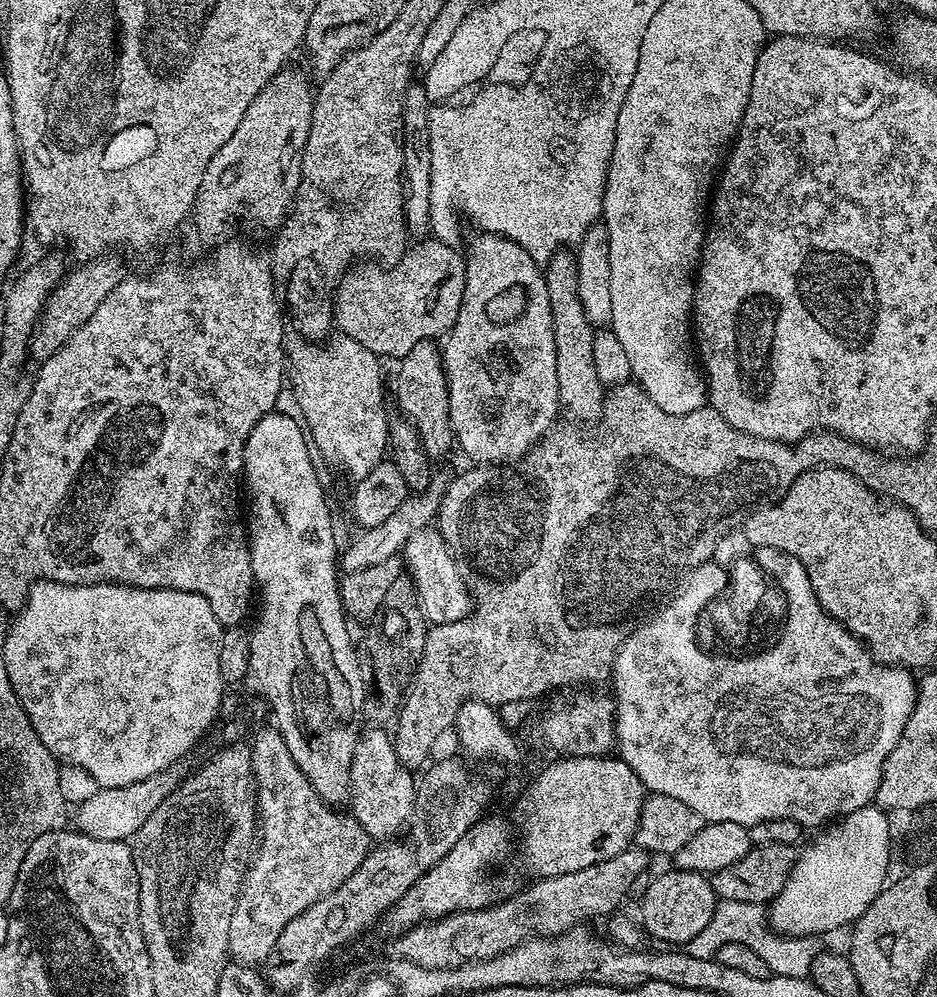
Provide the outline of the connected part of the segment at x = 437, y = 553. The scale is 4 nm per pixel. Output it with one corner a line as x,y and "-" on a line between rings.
429,526
418,530
410,542
406,542
402,553
407,575
416,584
416,595
420,597
420,608
429,625
458,622
469,615
474,601
467,583
458,571
456,558
448,549
448,543
440,535
439,527

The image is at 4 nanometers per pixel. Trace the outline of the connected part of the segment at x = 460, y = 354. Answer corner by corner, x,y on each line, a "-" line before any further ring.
481,231
480,236
476,236
468,244
468,252
466,251
466,290
462,294
462,306
458,310
458,318
454,322
454,326
446,334
446,339
442,344
442,355
444,358
444,373
448,379
448,397
450,398
450,422
454,433
455,443
461,448
466,455
469,456
471,463
476,466
504,466
509,462
515,462
521,459
539,442
539,440
547,434
551,428
557,423
556,412
561,411
560,395
558,394
558,366
556,365
556,355
554,354
554,318
550,314
550,294
546,294
546,278
542,271
541,265
534,262
534,258
530,258
530,254
526,254
526,250
522,250
522,246
518,246
518,242
514,242
505,236
495,236
492,232

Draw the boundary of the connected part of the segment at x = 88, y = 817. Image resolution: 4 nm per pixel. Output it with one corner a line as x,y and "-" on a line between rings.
187,759
179,760
166,766
166,770
158,770
158,774
150,774
150,778
142,778
142,782
134,782
130,786
96,790
93,796
81,802
76,812
75,827
90,838
131,841
142,822
146,822
146,818
150,818
150,814
154,814
154,810
158,810
169,794
184,782
190,772
188,763

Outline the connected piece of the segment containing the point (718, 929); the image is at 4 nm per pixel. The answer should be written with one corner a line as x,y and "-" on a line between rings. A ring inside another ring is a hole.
719,899
709,925
697,937
692,938
684,946
684,950
692,958
713,960
723,946
733,943
746,944
766,961
766,966
770,966
772,975
805,978
811,973
812,963
822,951
819,942
816,936
786,936
776,932
769,924
769,913
763,904

